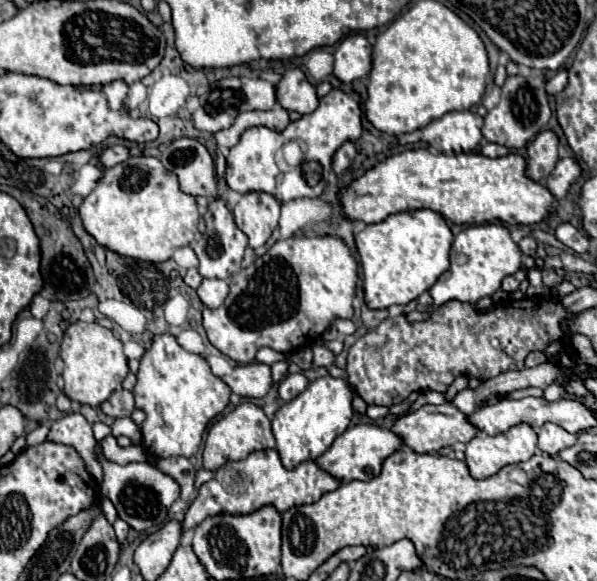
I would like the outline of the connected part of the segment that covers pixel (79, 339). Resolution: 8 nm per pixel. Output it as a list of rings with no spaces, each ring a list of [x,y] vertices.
[[[74,322],[68,326],[64,340],[62,340],[62,350],[60,358],[64,360],[64,394],[72,402],[88,404],[92,408],[98,408],[110,394],[120,388],[122,380],[128,376],[128,358],[124,354],[122,342],[112,334],[112,330],[100,326],[98,322]]]

